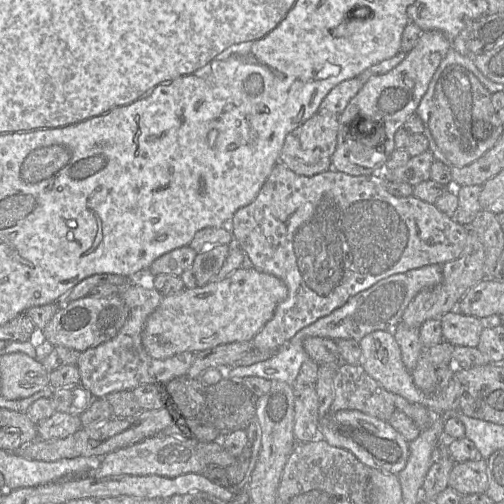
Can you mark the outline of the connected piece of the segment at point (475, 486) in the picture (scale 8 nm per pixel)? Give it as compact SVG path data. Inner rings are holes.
M487 459L456 462L450 472L448 485L461 496L486 493L488 488Z

